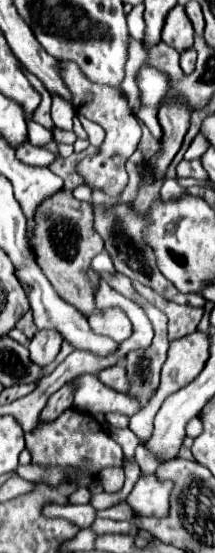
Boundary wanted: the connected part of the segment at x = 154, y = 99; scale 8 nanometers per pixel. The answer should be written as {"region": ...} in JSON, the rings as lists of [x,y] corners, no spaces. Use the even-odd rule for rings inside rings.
{"region":[[[145,64],[139,68],[135,76],[137,88],[139,88],[139,100],[141,106],[137,110],[137,118],[151,130],[153,138],[161,142],[163,128],[157,120],[157,110],[161,106],[161,100],[170,88],[170,79],[165,72],[153,68],[151,64]]]}

